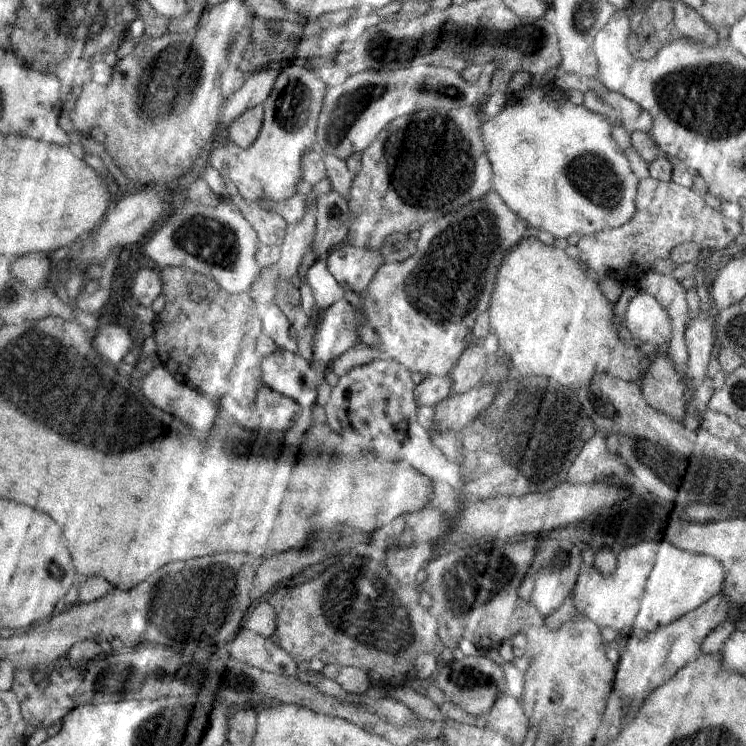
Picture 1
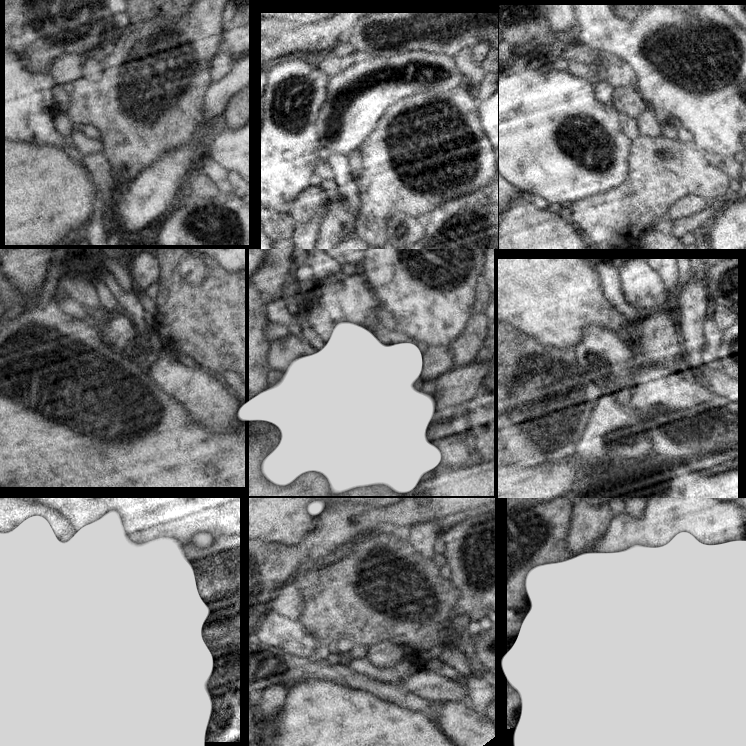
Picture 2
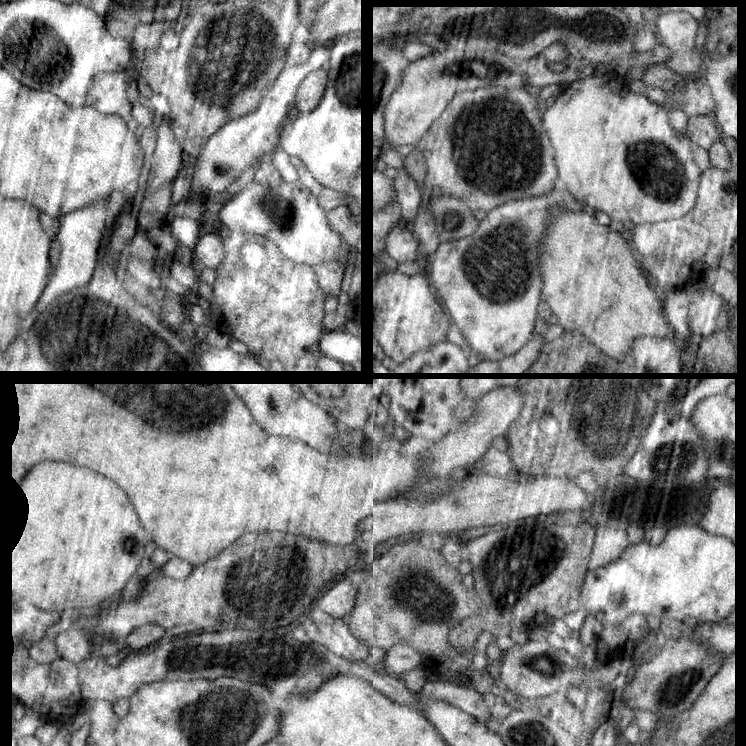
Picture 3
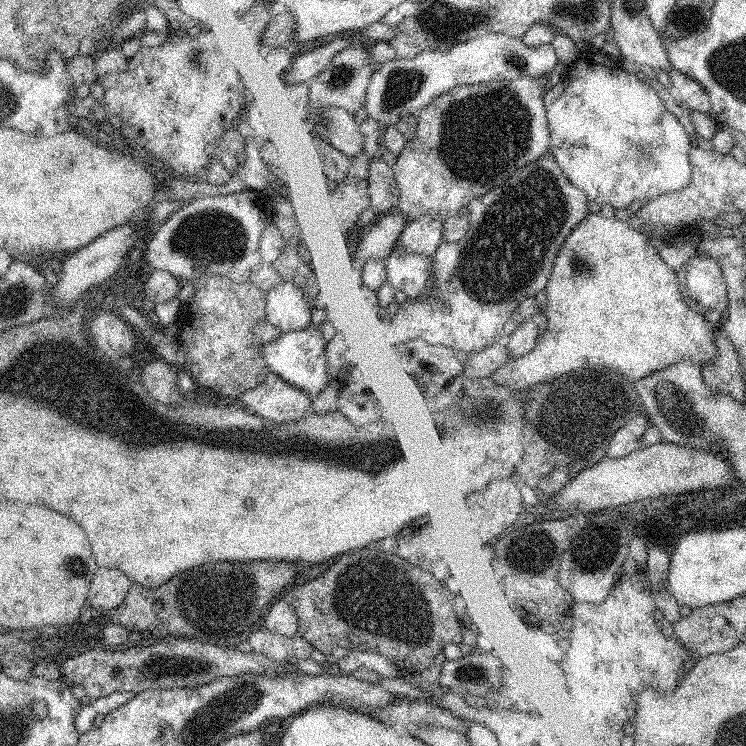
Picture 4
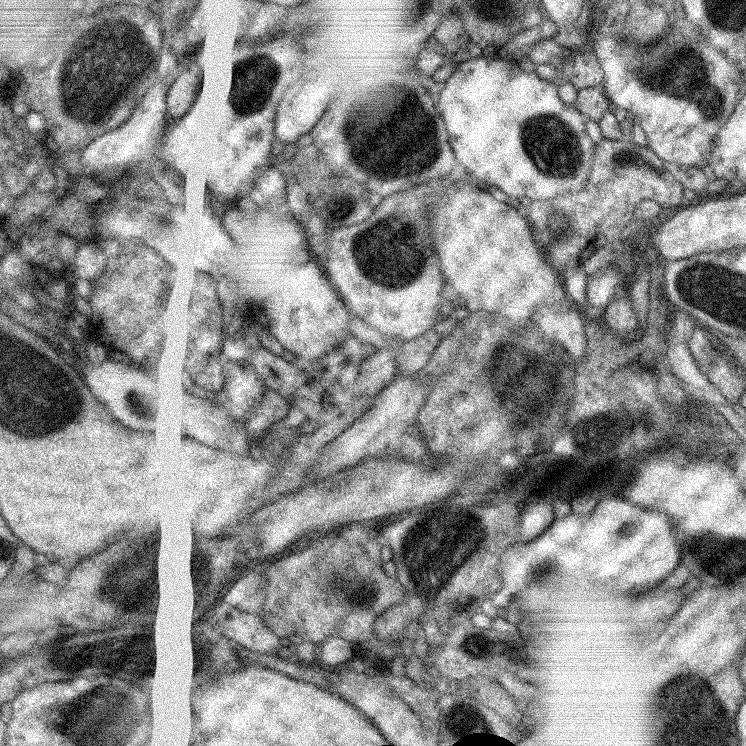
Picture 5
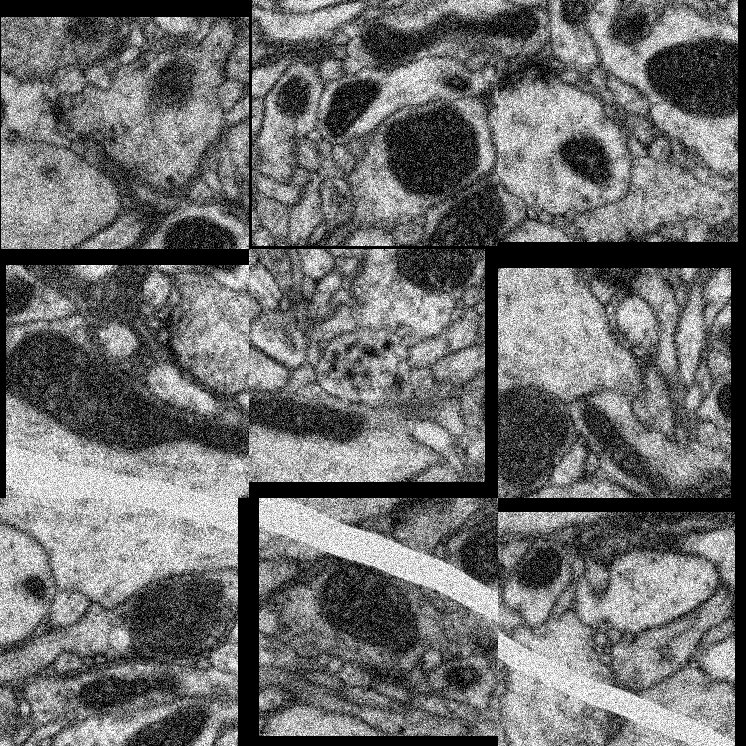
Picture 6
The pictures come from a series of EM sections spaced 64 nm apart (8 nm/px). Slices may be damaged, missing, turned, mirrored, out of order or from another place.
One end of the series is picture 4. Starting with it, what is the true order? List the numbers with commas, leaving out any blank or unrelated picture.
4, 6, 1, 2, 3, 5

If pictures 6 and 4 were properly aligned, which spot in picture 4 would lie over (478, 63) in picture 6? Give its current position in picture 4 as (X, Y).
(536, 44)

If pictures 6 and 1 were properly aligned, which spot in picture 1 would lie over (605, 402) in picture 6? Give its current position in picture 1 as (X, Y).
(616, 395)

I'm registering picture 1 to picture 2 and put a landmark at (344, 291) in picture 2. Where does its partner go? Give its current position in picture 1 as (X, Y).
(346, 316)

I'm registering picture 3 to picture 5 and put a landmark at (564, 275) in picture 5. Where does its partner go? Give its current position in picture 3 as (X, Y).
(665, 302)

